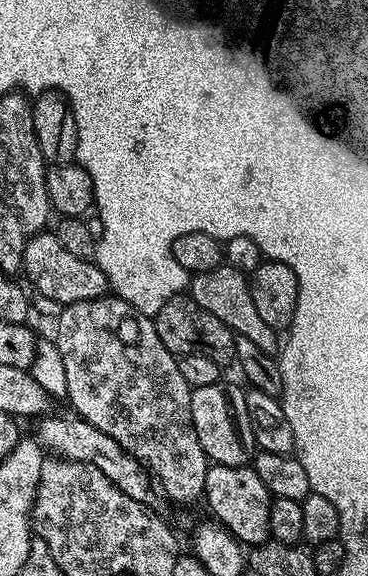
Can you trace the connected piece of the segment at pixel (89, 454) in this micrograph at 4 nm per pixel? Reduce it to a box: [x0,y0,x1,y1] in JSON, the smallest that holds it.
[36,417,152,503]

